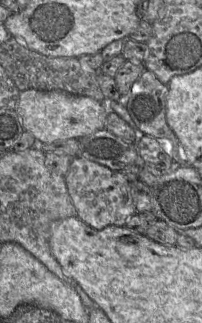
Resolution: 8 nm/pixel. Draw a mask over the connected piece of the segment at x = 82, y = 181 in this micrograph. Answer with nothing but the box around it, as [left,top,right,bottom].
[64,156,137,229]

